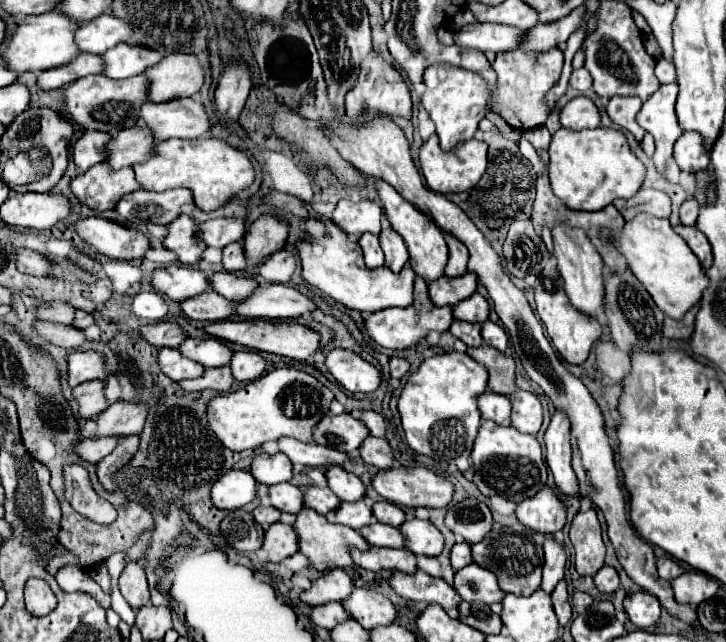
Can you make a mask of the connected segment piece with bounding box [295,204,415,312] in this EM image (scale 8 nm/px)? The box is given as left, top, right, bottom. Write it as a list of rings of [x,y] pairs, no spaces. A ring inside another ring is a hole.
[[[305,204],[305,208],[309,212],[309,218],[325,222],[325,234],[323,236],[305,234],[305,238],[301,238],[295,244],[295,250],[301,258],[301,268],[303,268],[301,278],[303,278],[303,282],[317,288],[319,292],[333,298],[335,302],[339,302],[339,304],[343,304],[351,310],[359,310],[359,312],[377,312],[377,310],[391,308],[391,306],[401,306],[401,308],[411,306],[415,272],[411,274],[409,264],[399,274],[393,274],[385,266],[375,268],[375,270],[365,268],[361,246],[357,242],[351,242],[347,238],[345,230],[341,230],[333,220],[321,218],[313,210],[311,204]]]

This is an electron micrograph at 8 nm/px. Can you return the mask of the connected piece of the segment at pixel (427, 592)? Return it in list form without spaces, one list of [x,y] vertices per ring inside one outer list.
[[[421,570],[413,574],[405,572],[391,572],[389,578],[391,588],[405,600],[421,600],[421,602],[437,602],[451,618],[457,618],[457,604],[455,604],[455,590],[443,578],[433,578]]]

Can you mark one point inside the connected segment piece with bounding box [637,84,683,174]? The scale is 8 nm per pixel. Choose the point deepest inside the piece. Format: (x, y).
(657, 116)

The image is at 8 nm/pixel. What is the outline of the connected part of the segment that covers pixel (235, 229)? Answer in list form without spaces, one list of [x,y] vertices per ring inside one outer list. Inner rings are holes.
[[[241,218],[207,220],[207,222],[199,224],[197,236],[199,236],[199,240],[205,242],[205,246],[225,248],[227,244],[237,242],[245,236],[245,224]]]

